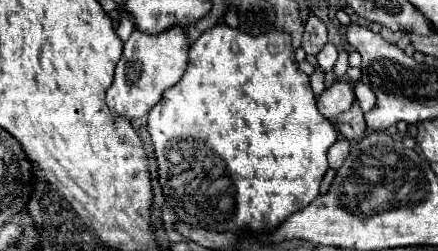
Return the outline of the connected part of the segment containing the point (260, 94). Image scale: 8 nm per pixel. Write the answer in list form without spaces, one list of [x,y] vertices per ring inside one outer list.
[[[214,25],[212,29],[204,31],[200,39],[188,51],[188,67],[186,67],[184,77],[174,87],[170,87],[162,95],[160,103],[148,113],[146,129],[150,133],[150,143],[154,147],[154,155],[158,163],[158,181],[162,185],[166,205],[178,215],[180,221],[188,225],[198,225],[198,227],[204,227],[208,231],[218,231],[218,233],[226,233],[226,231],[234,233],[240,229],[250,229],[256,233],[270,233],[282,221],[286,221],[292,213],[304,209],[308,203],[312,203],[318,197],[320,181],[324,173],[328,171],[326,151],[336,141],[336,129],[316,109],[316,99],[310,89],[310,79],[306,73],[300,71],[294,59],[294,47],[290,34],[275,28],[270,31],[275,32],[253,36],[242,33],[240,29],[232,29],[228,25]]]

